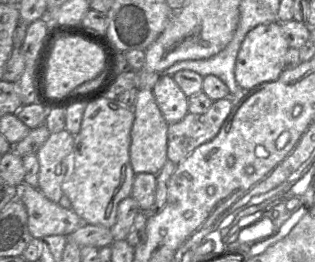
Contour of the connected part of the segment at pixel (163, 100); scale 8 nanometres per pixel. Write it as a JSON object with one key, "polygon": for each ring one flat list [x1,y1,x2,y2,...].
{"polygon":[[162,74,155,78,153,94,168,124,179,122,189,113,189,98,175,82,172,75]]}

